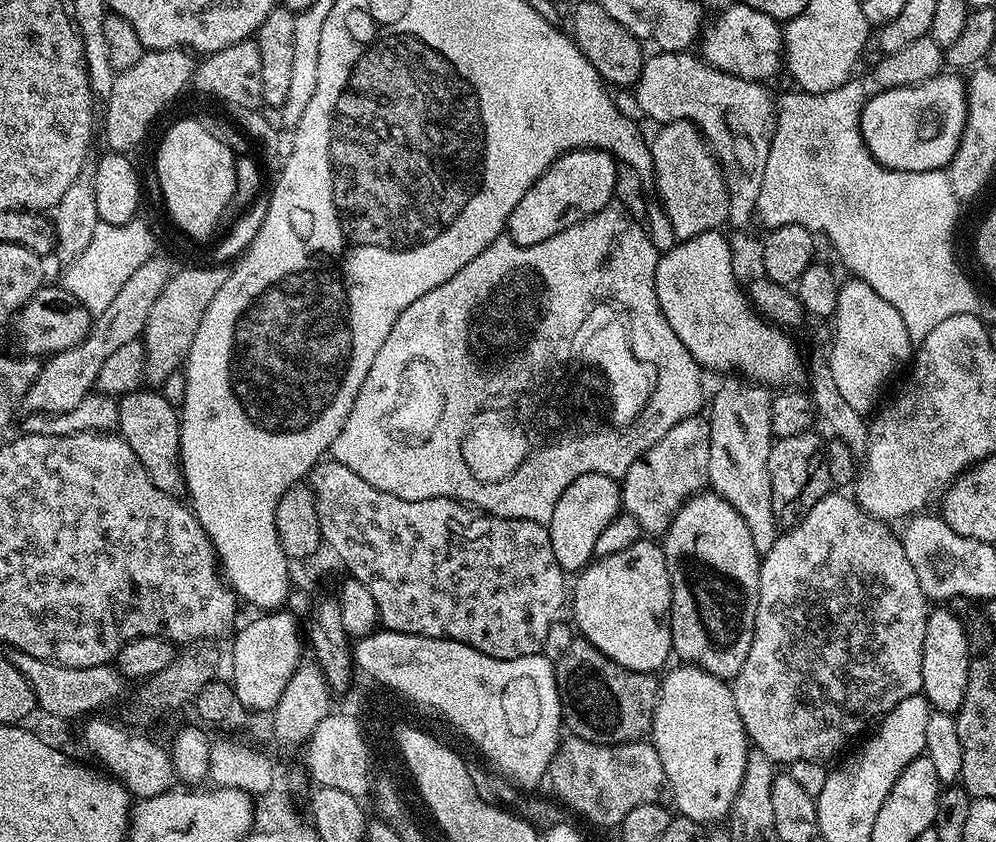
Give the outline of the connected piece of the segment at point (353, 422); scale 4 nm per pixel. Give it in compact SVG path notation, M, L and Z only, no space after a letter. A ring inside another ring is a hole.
M608 207L604 208L598 214L554 234L554 238L546 238L546 242L538 242L532 246L518 246L513 242L511 236L501 234L494 242L490 242L490 246L486 246L486 250L482 250L482 254L478 254L478 258L474 258L474 262L466 262L466 266L462 266L462 270L458 270L458 274L454 274L454 278L442 282L442 286L434 286L434 290L430 290L430 294L422 294L422 298L418 298L418 302L410 302L410 306L406 306L406 310L402 310L402 314L398 314L398 322L394 322L390 334L386 337L386 342L382 342L382 350L378 350L374 363L370 365L370 374L366 374L366 382L362 382L362 390L358 390L358 398L354 398L354 406L350 410L346 422L340 427L338 438L334 438L334 442L331 444L331 459L342 462L342 466L346 466L346 470L354 470L354 474L358 474L358 478L370 482L370 486L378 486L378 490L386 490L390 494L398 494L398 498L425 500L426 498L450 496L453 500L475 506L490 516L529 520L547 526L550 518L554 518L554 506L558 506L558 498L562 498L562 490L566 490L566 486L570 486L570 482L574 482L574 478L582 478L582 474L587 472L623 478L626 470L630 470L630 466L634 466L636 459L642 454L646 454L646 450L650 450L650 446L654 446L654 442L658 442L658 438L662 438L662 434L666 434L673 426L678 426L678 422L682 422L682 418L697 415L703 404L705 407L706 392L704 396L704 380L700 377L702 367L694 358L694 354L690 354L690 350L686 350L686 346L682 346L682 338L678 338L678 334L674 334L674 330L670 330L670 322L666 322L666 314L662 314L662 310L658 306L656 263L660 261L660 258L661 253L657 252L652 245L652 238L648 235L645 225L641 221L639 224L639 219L636 218L624 220L624 216L620 216L620 208L616 212L610 211ZM512 268L520 268L520 272L524 272L524 268L528 268L530 290L532 291L528 300L528 312L524 312L524 316L528 316L528 320L520 320L520 340L524 340L524 344L528 344L528 348L520 348L520 356L524 356L524 360L528 360L528 364L524 364L524 372L516 372L516 376L520 376L520 380L508 380L508 272L512 272ZM597 301L616 301L628 309L628 315L633 321L634 319L648 320L648 328L652 331L653 338L656 339L655 387L643 401L640 415L627 425L629 426L628 432L599 430L588 437L574 437L553 444L545 443L539 447L529 447L517 454L512 452L515 444L511 442L509 436L500 432L498 426L494 426L494 424L490 426L488 422L482 422L482 424L476 422L476 426L474 426L466 420L468 416L462 414L462 412L466 412L466 408L480 404L490 394L496 394L502 390L520 389L521 385L528 384L529 376L532 376L533 372L539 371L540 368L544 368L545 364L570 356L571 339L574 338L574 332L582 325L583 319ZM458 432L464 432L464 438L468 440L468 442L460 442L462 458L460 458L460 450L458 450L458 436L456 436ZM480 434L482 434L482 438L486 438L486 446L480 442L474 444L476 438L480 440Z

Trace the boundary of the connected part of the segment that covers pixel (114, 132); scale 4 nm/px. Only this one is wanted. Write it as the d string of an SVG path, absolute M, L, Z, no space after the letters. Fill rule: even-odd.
M171 48L170 50L146 50L130 70L118 72L114 82L114 90L110 90L108 99L102 108L102 128L104 124L104 136L108 139L107 147L114 152L131 153L131 148L136 148L148 136L156 115L167 104L172 104L180 96L180 91L191 85L192 71L196 69L197 61L191 51L183 48Z

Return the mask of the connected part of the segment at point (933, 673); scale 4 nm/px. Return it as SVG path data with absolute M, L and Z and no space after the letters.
M936 606L929 611L926 622L926 642L922 646L922 694L938 712L957 713L966 698L970 653L962 622L954 618L947 606Z

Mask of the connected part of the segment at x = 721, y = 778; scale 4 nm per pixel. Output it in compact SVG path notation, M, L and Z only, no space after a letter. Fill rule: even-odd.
M679 667L660 680L660 697L654 710L650 742L658 750L658 758L662 758L662 770L666 770L670 796L672 792L672 800L676 803L675 811L685 820L712 826L723 821L732 811L738 786L742 786L750 741L744 732L738 706L734 706L734 694L729 681L720 680L701 668Z

